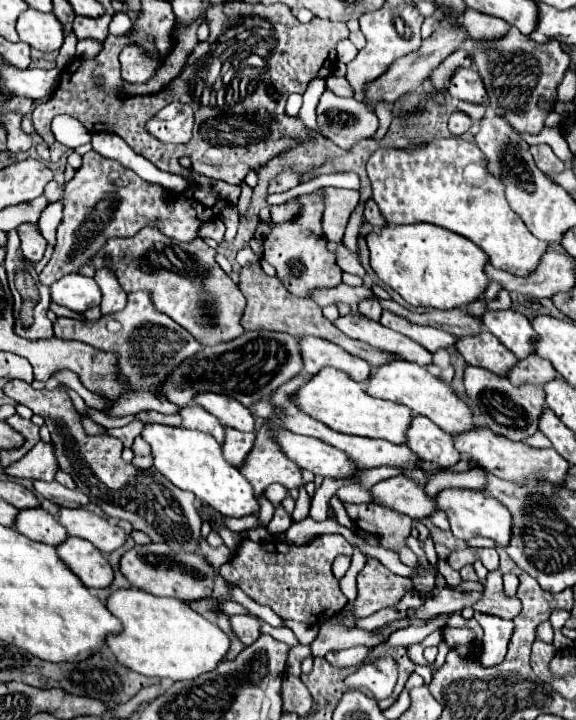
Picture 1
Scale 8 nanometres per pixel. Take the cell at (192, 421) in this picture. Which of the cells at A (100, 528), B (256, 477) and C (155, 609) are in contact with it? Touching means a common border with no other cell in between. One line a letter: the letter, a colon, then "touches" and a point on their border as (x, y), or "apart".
A: apart
B: apart
C: apart

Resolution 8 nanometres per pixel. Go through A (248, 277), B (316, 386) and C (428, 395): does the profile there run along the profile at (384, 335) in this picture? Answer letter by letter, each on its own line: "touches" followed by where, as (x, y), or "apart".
A: touches (365, 342)
B: apart
C: touches (414, 362)

